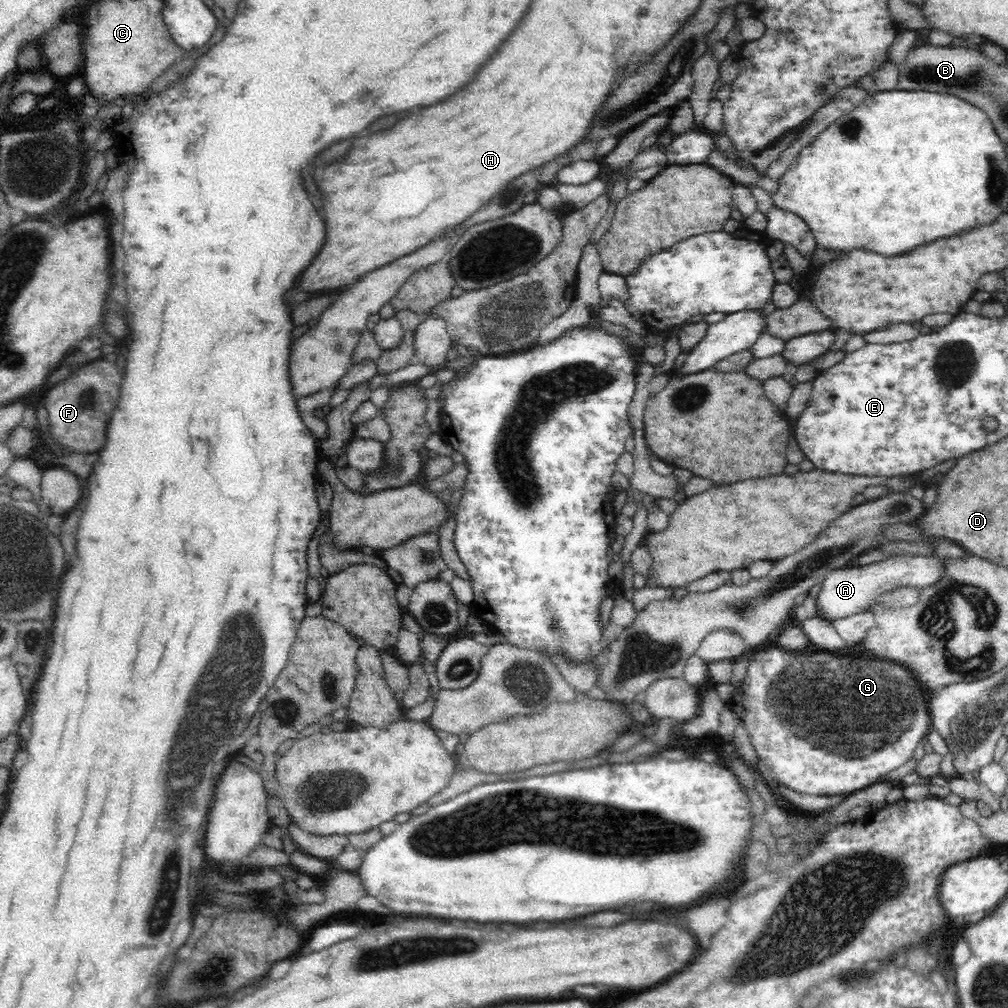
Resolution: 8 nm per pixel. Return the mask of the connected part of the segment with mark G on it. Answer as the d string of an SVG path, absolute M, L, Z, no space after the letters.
M768 646L760 652L756 652L754 656L750 655L748 676L746 676L744 684L736 690L736 694L730 702L730 709L744 722L743 726L750 735L751 743L754 745L757 755L770 768L770 772L776 777L776 780L786 784L788 789L810 796L842 794L848 796L868 788L868 786L876 783L880 776L884 776L884 774L888 774L888 772L892 772L892 770L896 770L908 762L908 758L912 756L918 743L924 739L931 724L930 706L929 712L926 712L926 694L918 688L918 681L915 679L914 673L910 672L908 668L904 670L904 666L901 664L872 660L872 658L866 660L866 658L838 656L838 654L830 654L826 651L816 652L816 654L792 654L792 652L784 652L784 649L776 648L776 646Z

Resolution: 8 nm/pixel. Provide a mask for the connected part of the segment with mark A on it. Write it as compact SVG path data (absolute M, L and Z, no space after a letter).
M902 556L882 559L867 565L848 566L846 569L830 570L821 583L822 590L815 599L815 616L833 623L839 618L868 611L873 602L882 594L897 586L921 587L934 584L942 576L942 559L931 556Z

